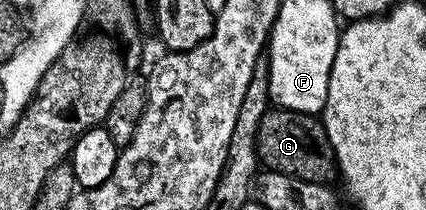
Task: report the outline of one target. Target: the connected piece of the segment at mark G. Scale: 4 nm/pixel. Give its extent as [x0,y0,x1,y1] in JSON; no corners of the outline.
[256,107,337,184]

